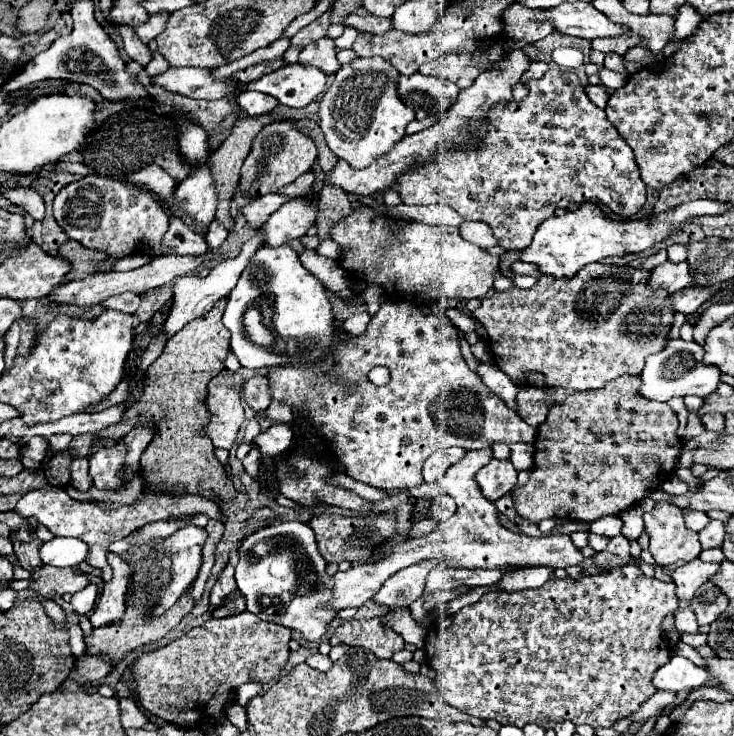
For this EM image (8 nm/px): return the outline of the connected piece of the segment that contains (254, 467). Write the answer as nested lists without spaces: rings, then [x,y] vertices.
[[[253,444],[253,448],[251,448],[251,452],[245,456],[245,460],[243,460],[243,466],[245,466],[245,470],[247,470],[247,474],[253,478],[253,480],[257,480],[259,478],[259,448]]]

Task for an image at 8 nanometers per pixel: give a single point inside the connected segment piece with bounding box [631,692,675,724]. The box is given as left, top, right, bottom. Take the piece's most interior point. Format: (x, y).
(657, 702)

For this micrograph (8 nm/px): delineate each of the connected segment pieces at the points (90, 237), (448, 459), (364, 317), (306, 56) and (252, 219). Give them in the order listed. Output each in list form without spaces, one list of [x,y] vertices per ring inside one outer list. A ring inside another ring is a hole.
[[[83,176],[81,180],[67,184],[59,190],[53,202],[55,220],[71,240],[77,240],[87,248],[105,250],[117,258],[131,254],[139,240],[147,242],[145,250],[149,250],[153,256],[161,254],[161,238],[167,230],[165,212],[167,210],[149,190],[103,176]]]
[[[447,448],[447,450],[437,450],[437,452],[433,452],[433,454],[427,458],[425,466],[423,466],[425,482],[435,482],[435,480],[439,480],[439,478],[449,470],[451,464],[455,464],[455,462],[459,462],[459,460],[463,458],[463,454],[465,454],[465,450],[459,450],[459,448]]]
[[[357,312],[357,314],[353,314],[351,318],[347,318],[343,322],[343,328],[347,332],[351,332],[351,334],[363,334],[365,328],[367,328],[367,324],[369,324],[369,320],[371,320],[369,312]]]
[[[325,36],[325,38],[311,42],[309,46],[305,46],[299,52],[299,64],[301,66],[315,66],[329,76],[329,74],[335,74],[341,68],[335,52],[337,52],[335,42]]]
[[[267,194],[267,196],[261,196],[261,198],[255,198],[255,200],[247,202],[247,204],[243,206],[243,214],[245,214],[247,222],[249,222],[253,228],[259,230],[259,228],[267,222],[267,218],[269,218],[279,206],[283,206],[283,204],[289,202],[289,200],[293,200],[293,198],[281,196],[281,194]]]

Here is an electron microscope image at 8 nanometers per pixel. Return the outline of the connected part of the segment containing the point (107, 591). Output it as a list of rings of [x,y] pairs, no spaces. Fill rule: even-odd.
[[[107,554],[107,562],[113,568],[113,578],[109,584],[105,584],[99,602],[93,610],[93,614],[89,616],[89,622],[99,628],[99,626],[109,626],[115,624],[123,618],[125,614],[125,590],[127,590],[127,574],[129,574],[129,566],[125,564],[125,560],[117,554]]]

